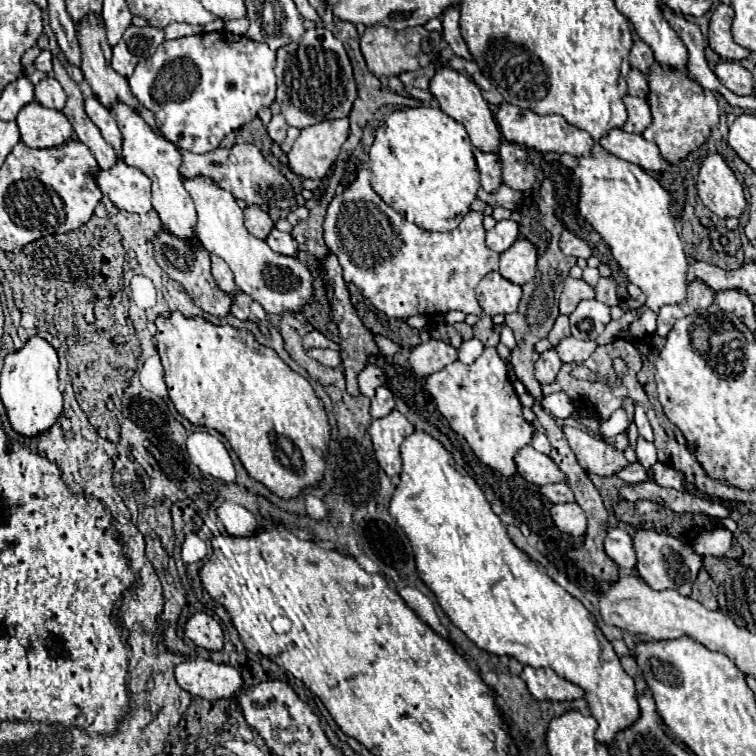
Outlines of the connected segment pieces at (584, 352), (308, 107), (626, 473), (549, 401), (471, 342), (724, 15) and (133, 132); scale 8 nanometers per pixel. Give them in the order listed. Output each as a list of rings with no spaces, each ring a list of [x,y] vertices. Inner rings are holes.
[[[566,337],[556,345],[556,351],[562,363],[584,363],[596,349],[596,341],[580,341],[574,337]]]
[[[322,25],[308,29],[298,43],[288,43],[276,53],[276,99],[286,123],[296,129],[316,125],[326,119],[348,117],[356,99],[352,65],[344,45]]]
[[[632,463],[632,465],[628,465],[624,471],[620,471],[620,473],[616,473],[620,479],[624,479],[626,483],[630,483],[630,485],[634,485],[634,483],[642,483],[642,481],[646,481],[648,479],[648,471],[640,465],[640,463]]]
[[[552,393],[552,395],[544,395],[542,399],[544,409],[548,409],[552,415],[556,415],[558,419],[566,419],[570,417],[570,413],[574,411],[574,403],[568,399],[568,395],[564,393]]]
[[[468,339],[468,341],[464,341],[464,343],[460,345],[460,349],[458,349],[458,361],[460,361],[460,363],[474,363],[474,361],[482,355],[482,351],[484,351],[482,341],[478,341],[478,339]]]
[[[720,3],[710,19],[710,31],[708,31],[708,41],[710,41],[710,49],[714,53],[718,53],[722,59],[730,59],[730,61],[740,61],[746,59],[750,55],[748,49],[740,47],[738,43],[734,43],[732,33],[730,33],[730,25],[732,25],[732,17],[734,17],[734,9],[730,5]]]
[[[116,103],[112,113],[116,115],[118,127],[122,131],[122,143],[124,143],[122,145],[122,159],[126,165],[136,167],[144,175],[150,177],[150,181],[152,181],[152,205],[154,205],[154,211],[160,215],[164,231],[168,231],[170,235],[176,235],[178,239],[188,241],[190,247],[194,251],[198,251],[202,243],[198,241],[198,235],[194,231],[196,209],[192,207],[192,199],[190,199],[188,191],[184,189],[184,183],[182,183],[182,177],[178,171],[178,167],[182,163],[180,151],[168,139],[156,135],[146,125],[146,121],[136,111],[132,111],[130,107],[124,107],[124,103]]]

